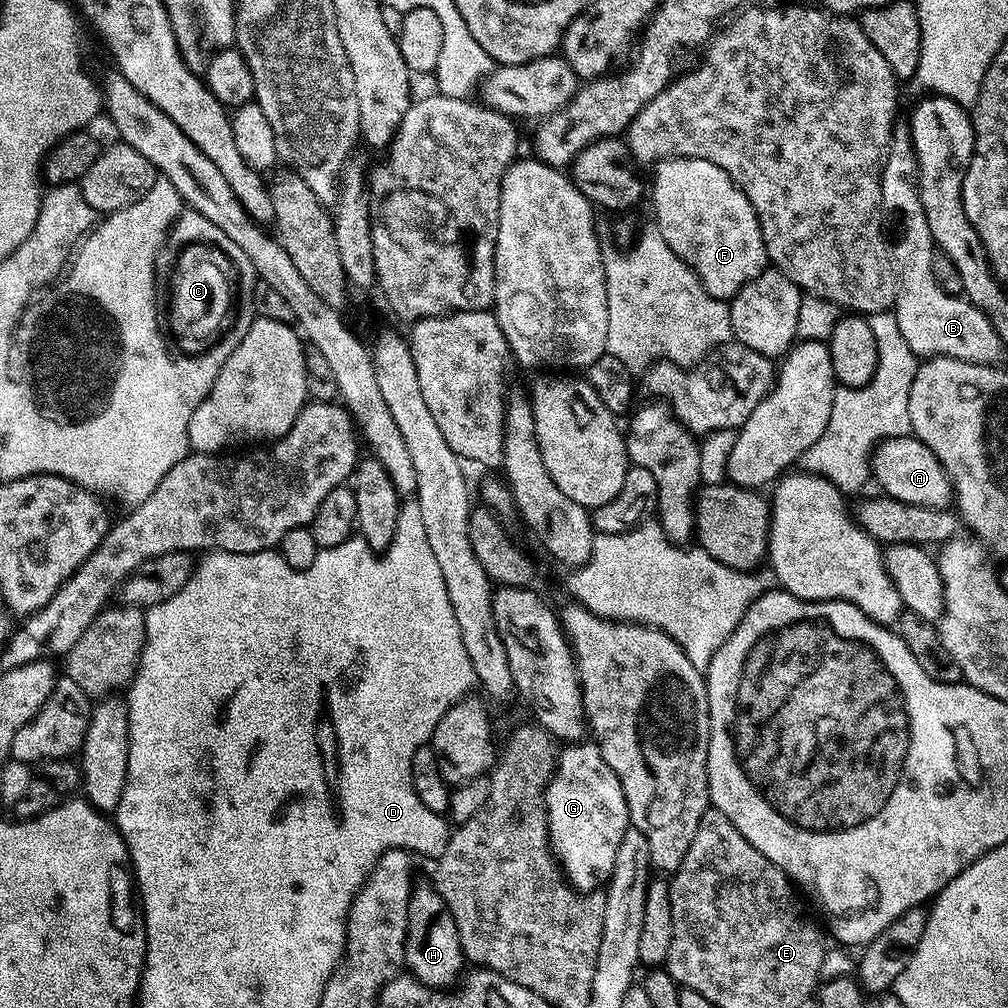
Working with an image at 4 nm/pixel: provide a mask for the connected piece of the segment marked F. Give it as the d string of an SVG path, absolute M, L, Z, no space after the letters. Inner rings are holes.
M676 157L674 160L661 160L659 164L655 165L652 176L652 188L650 184L650 194L652 190L652 208L656 211L656 220L654 220L655 227L660 229L662 238L666 238L666 246L670 246L670 250L674 250L674 254L678 254L678 258L682 258L694 270L694 274L702 282L702 286L714 298L719 300L731 301L732 297L738 294L738 290L742 290L747 283L754 278L758 278L765 269L769 267L770 261L768 259L768 251L764 245L762 238L762 230L760 229L760 220L756 217L754 206L750 206L750 198L746 198L744 191L735 184L733 180L726 174L726 170L722 170L718 166L714 166L714 162L706 162L698 158L682 158Z

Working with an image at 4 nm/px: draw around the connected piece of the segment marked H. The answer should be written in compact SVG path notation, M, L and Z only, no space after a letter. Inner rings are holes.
M431 882L413 883L410 900L406 906L406 938L404 939L404 964L407 971L426 986L448 990L461 979L466 968L464 951L458 938L458 926L454 926L454 918L438 890Z

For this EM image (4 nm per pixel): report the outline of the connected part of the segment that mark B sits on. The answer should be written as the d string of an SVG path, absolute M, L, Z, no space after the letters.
M900 126L893 131L892 142L888 145L888 155L884 157L880 169L882 202L887 211L900 216L904 229L900 241L891 249L896 266L896 306L894 309L898 329L910 350L919 358L949 356L962 362L999 365L1006 352L998 330L982 310L978 310L963 295L946 294L938 282L934 282L932 253L934 245L926 214L922 210L920 192L916 189L916 155L907 127Z

